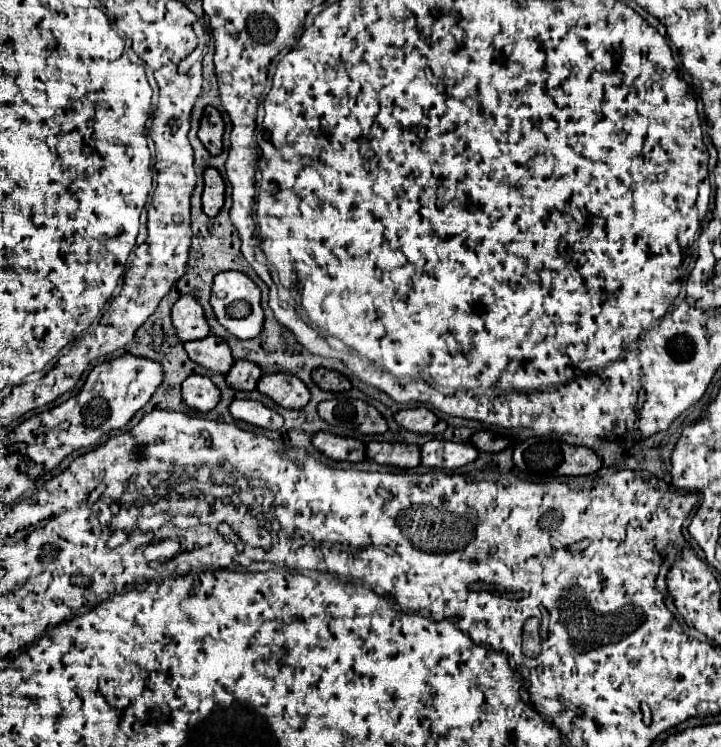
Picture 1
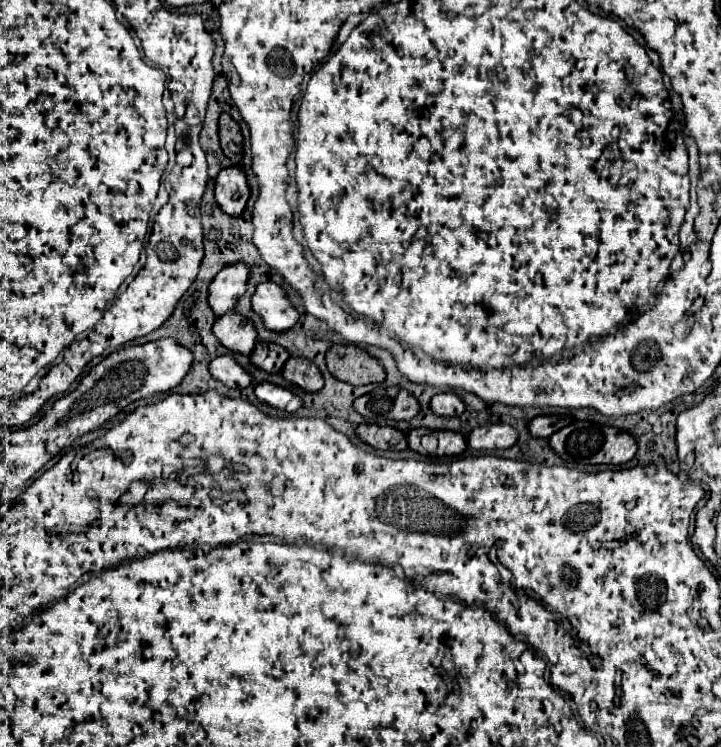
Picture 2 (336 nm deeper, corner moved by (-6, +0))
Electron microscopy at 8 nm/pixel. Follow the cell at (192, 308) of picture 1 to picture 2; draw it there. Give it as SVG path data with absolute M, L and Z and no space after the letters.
M245 263L227 265L215 275L215 279L209 285L207 303L217 317L235 309L237 299L245 293L247 279L249 279L249 267Z

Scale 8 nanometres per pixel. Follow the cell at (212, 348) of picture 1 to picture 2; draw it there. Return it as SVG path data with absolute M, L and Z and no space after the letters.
M227 313L223 317L217 317L213 325L213 335L219 339L223 347L241 355L249 355L257 339L253 323L237 313Z

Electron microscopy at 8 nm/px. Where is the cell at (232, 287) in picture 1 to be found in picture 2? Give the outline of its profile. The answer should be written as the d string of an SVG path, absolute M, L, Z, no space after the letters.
M271 281L257 285L251 307L263 319L269 331L287 331L299 319L295 307L287 301L283 289Z

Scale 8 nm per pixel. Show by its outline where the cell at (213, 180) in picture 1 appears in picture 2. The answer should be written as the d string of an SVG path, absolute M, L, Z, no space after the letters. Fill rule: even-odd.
M237 165L223 169L215 179L215 201L219 203L219 207L227 215L239 217L245 209L247 199L249 199L249 185L243 171ZM235 195L239 195L239 199L233 199Z

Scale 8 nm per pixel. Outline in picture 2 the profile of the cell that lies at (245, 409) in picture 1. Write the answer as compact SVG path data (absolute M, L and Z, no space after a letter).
M259 383L255 387L255 395L259 401L271 405L273 409L287 411L287 413L293 413L303 405L303 401L299 397L295 397L289 389L283 389L273 383Z

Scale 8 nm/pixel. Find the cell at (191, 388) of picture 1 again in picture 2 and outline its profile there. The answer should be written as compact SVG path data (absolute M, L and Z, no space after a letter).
M217 357L209 363L209 373L213 379L225 383L231 389L245 389L251 383L249 373L231 357Z

